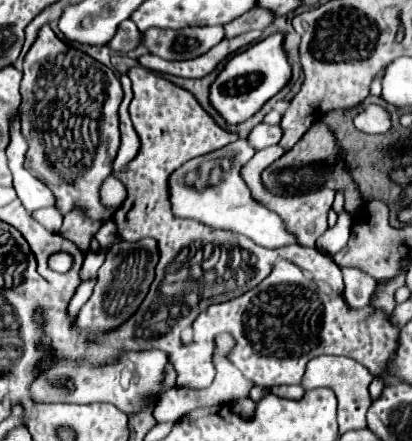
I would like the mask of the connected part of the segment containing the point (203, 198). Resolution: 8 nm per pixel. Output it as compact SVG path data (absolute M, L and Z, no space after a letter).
M242 138L216 152L198 156L186 162L182 168L178 168L170 176L170 202L174 214L184 218L198 218L208 226L244 234L250 240L254 240L258 246L266 246L266 248L282 248L282 246L298 244L294 234L286 230L282 218L252 198L250 188L240 176L242 164L246 164L246 160L254 156L254 152L256 150L250 148L248 140Z

